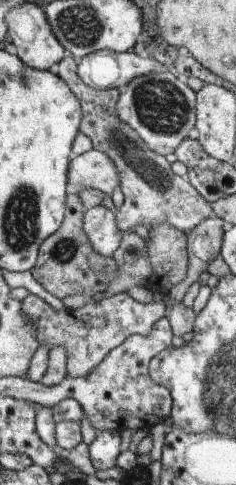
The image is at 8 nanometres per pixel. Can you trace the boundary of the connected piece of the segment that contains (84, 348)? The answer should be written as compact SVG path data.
M129 292L107 296L97 302L87 302L85 306L76 309L57 310L34 294L26 296L21 304L24 305L24 313L35 324L40 346L45 344L49 350L57 346L65 348L68 376L71 378L87 376L109 352L123 344L128 336L136 334L147 336L155 324L167 316L168 311L162 300L143 304L136 301Z

